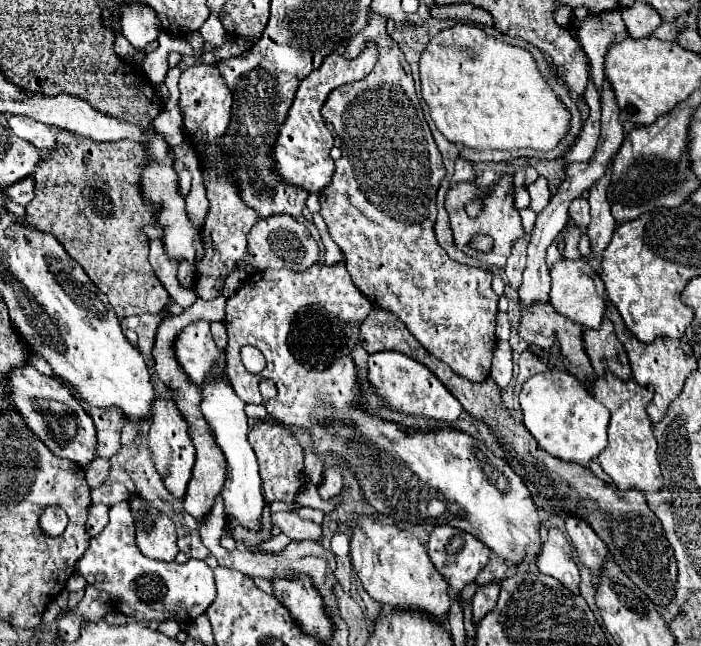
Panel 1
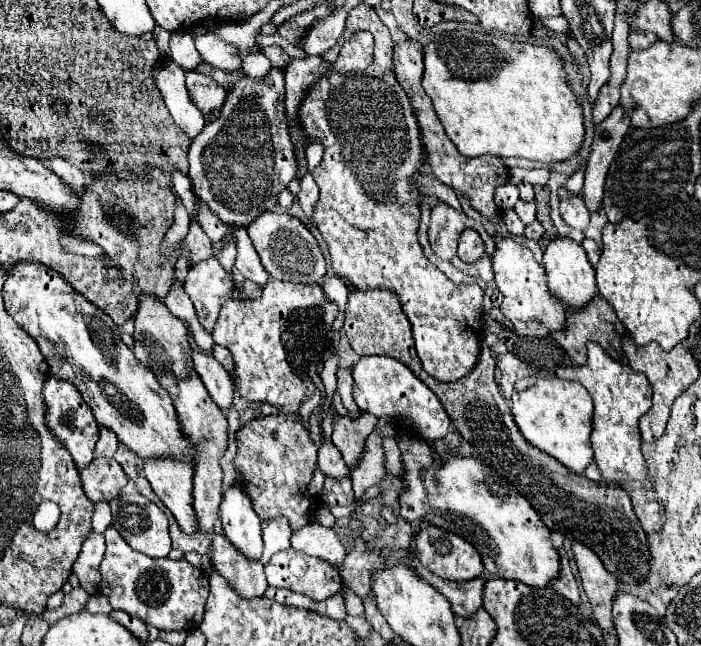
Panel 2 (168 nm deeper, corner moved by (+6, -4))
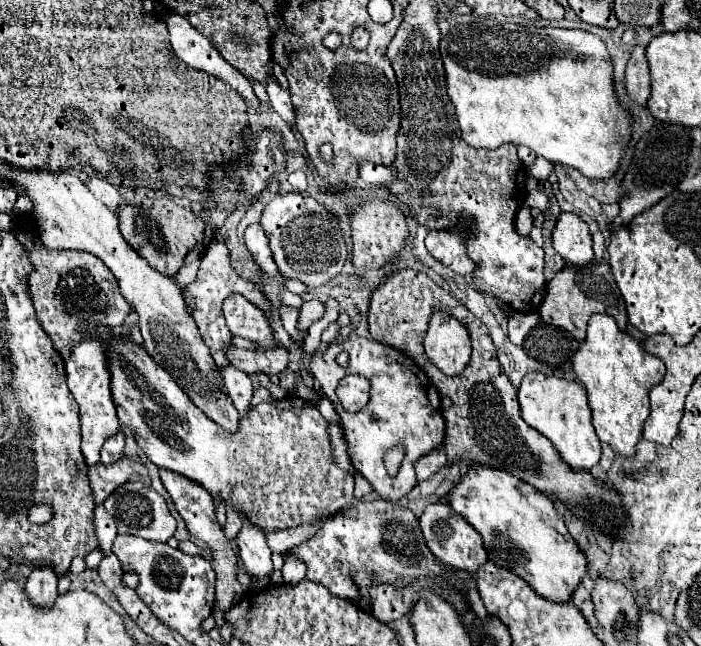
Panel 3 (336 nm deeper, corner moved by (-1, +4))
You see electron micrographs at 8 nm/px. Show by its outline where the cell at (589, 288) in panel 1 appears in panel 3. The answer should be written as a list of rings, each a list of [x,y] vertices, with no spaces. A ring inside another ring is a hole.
[[[561,212],[553,230],[553,248],[569,264],[589,264],[593,260],[593,250],[587,222],[573,212]]]

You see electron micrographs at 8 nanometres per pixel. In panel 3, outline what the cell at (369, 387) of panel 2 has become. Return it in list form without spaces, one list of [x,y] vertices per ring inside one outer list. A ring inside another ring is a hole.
[[[345,376],[337,386],[337,398],[347,412],[357,412],[369,402],[369,386],[365,378]]]

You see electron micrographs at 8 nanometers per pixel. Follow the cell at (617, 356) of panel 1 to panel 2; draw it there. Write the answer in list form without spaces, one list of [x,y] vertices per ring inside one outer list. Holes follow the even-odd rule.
[[[600,296],[596,300],[590,302],[588,308],[580,310],[580,312],[570,312],[566,310],[566,330],[562,330],[560,334],[552,334],[554,340],[558,340],[558,344],[568,352],[568,356],[578,364],[578,366],[584,366],[586,360],[588,360],[588,354],[586,354],[586,344],[588,342],[600,342],[600,346],[604,346],[606,352],[610,352],[614,360],[622,360],[622,348],[620,348],[620,332],[616,328],[618,324],[618,318],[612,310],[612,306],[608,306],[608,302],[604,302]]]

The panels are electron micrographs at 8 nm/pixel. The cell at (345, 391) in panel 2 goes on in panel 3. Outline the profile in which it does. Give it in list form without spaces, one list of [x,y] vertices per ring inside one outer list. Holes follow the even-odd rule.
[[[349,338],[345,342],[331,342],[323,354],[311,356],[309,370],[311,376],[317,378],[317,382],[321,384],[323,396],[327,396],[333,402],[341,418],[341,430],[345,434],[349,458],[355,470],[371,482],[371,486],[381,498],[389,502],[399,502],[417,484],[413,464],[421,456],[429,454],[433,448],[439,448],[443,444],[445,418],[443,418],[443,408],[439,400],[441,396],[437,388],[405,352],[385,346],[371,338]],[[339,350],[347,350],[351,354],[351,364],[347,370],[343,370],[335,362]],[[349,372],[367,378],[371,384],[371,398],[367,408],[355,414],[347,414],[347,410],[343,410],[343,406],[339,406],[339,400],[335,398],[337,382]],[[399,442],[405,444],[407,452],[399,474],[391,478],[383,466],[383,456],[391,446]]]

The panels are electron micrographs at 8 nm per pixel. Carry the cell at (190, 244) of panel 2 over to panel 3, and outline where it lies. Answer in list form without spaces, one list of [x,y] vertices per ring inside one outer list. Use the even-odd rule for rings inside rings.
[[[201,258],[195,260],[189,264],[185,264],[181,267],[178,273],[175,275],[175,279],[180,288],[186,287],[193,282],[197,276]]]

